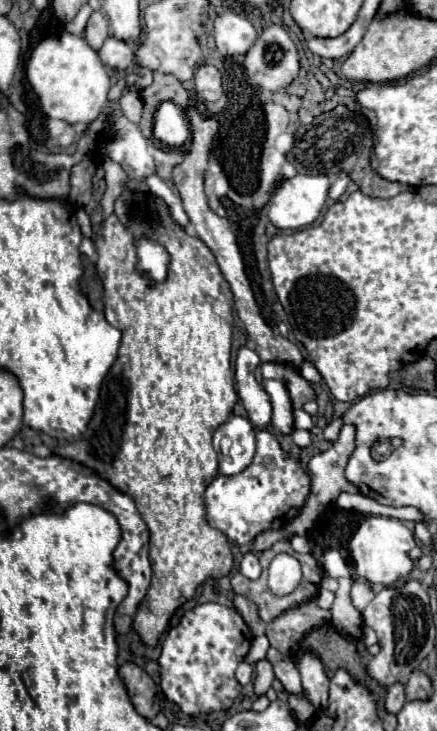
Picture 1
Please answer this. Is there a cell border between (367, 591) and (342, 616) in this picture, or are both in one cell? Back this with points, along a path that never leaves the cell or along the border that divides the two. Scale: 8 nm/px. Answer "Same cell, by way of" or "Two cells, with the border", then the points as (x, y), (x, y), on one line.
Two cells, with the border (355, 580), (354, 584), (352, 585), (352, 590), (350, 591), (350, 595), (353, 604), (355, 605), (355, 608), (357, 608), (357, 610), (362, 611)

